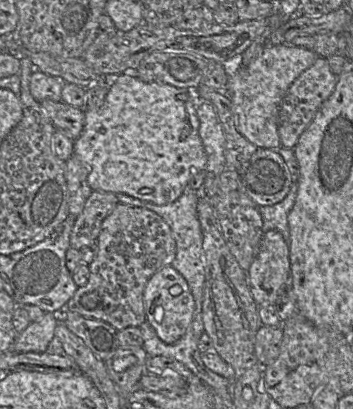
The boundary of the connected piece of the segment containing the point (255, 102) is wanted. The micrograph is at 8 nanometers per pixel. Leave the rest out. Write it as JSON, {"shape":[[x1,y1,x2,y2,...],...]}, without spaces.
{"shape":[[287,44,268,45,263,49,260,56,251,63,241,68,232,76,228,77,226,94,231,101,231,110,234,117,237,131,244,136,250,143,258,148,278,150,281,148,280,137,278,134,279,109,281,102,287,93,290,85,306,69,311,67,316,58,319,57,313,50,295,47]]}

